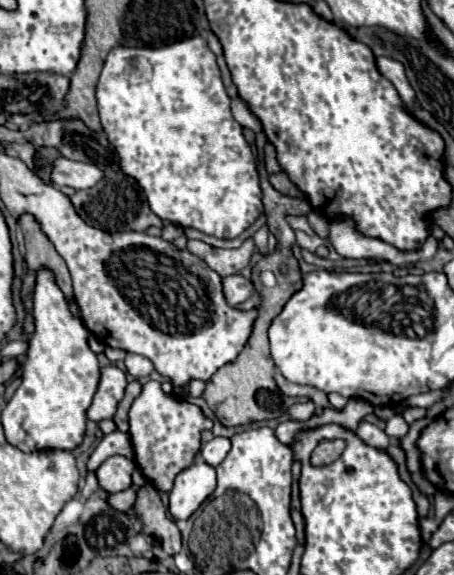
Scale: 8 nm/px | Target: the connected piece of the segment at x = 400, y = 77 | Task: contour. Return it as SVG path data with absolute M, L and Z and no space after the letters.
M378 57L376 59L376 65L378 65L378 71L390 79L394 83L394 87L398 89L406 109L410 111L412 109L412 103L414 103L414 89L410 87L408 79L406 79L406 73L404 73L404 65L400 61L394 61L390 57Z

